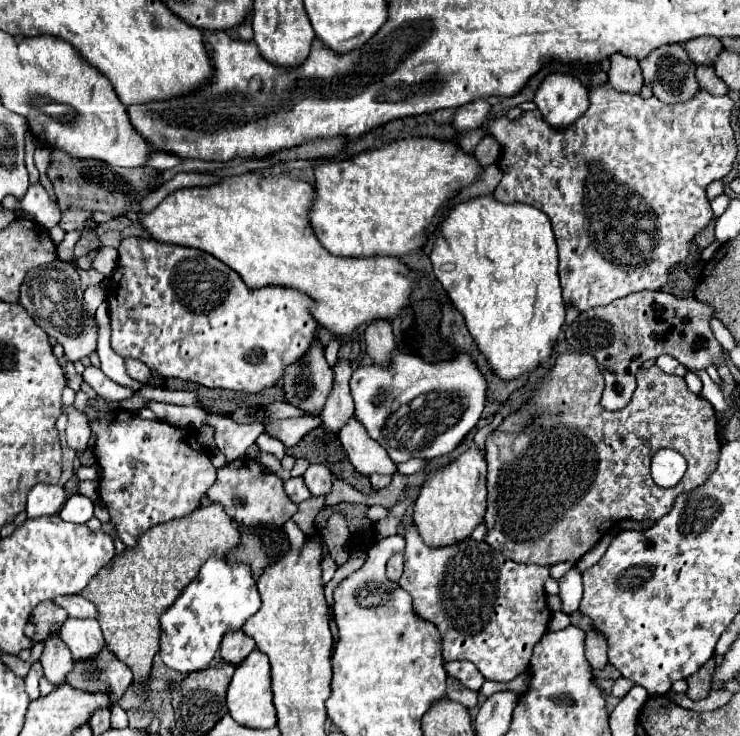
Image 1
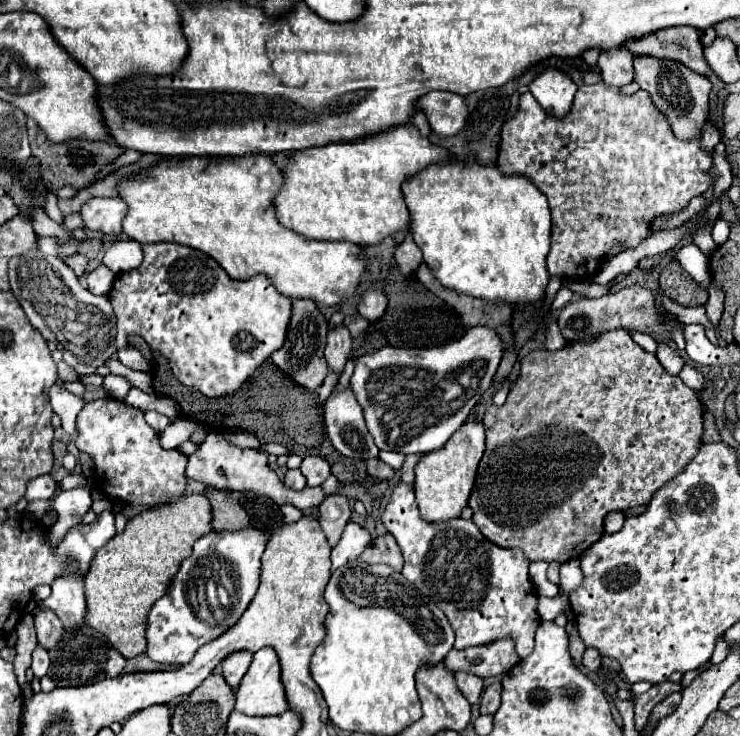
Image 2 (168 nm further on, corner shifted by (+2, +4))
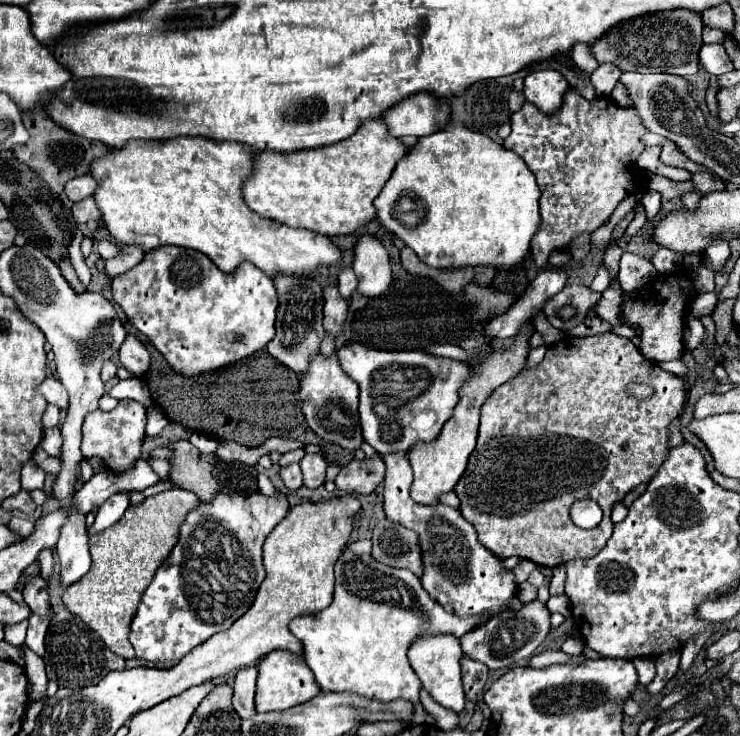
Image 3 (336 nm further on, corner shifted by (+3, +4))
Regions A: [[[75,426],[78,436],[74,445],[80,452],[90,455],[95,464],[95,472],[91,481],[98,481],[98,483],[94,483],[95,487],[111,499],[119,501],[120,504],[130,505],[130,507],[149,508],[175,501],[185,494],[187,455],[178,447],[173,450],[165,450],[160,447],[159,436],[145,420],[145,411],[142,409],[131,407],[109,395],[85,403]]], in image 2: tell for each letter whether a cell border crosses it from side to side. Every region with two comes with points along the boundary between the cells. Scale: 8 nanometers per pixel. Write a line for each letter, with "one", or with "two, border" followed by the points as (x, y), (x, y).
A: one

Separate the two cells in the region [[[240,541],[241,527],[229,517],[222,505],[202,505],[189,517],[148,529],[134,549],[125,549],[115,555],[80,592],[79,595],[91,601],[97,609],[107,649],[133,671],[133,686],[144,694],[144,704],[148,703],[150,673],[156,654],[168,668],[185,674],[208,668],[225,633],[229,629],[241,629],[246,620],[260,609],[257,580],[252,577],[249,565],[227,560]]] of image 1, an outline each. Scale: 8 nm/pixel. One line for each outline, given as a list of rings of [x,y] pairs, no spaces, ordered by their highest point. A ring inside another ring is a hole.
[[[216,503],[202,505],[189,517],[154,525],[148,529],[141,535],[134,549],[125,549],[123,553],[115,555],[80,592],[79,595],[91,601],[97,609],[98,621],[107,649],[133,671],[133,686],[144,694],[144,704],[148,703],[153,659],[160,650],[160,617],[172,607],[173,602],[177,601],[185,587],[196,579],[204,562],[211,558],[227,558],[232,550],[238,548],[240,541],[241,527],[229,517],[222,505]]]
[[[211,558],[204,562],[198,576],[173,602],[172,607],[160,617],[161,635],[159,657],[168,668],[182,673],[208,668],[218,653],[222,639],[229,629],[241,629],[246,620],[252,617],[261,606],[260,595],[256,591],[257,580],[252,577],[249,565],[229,563],[227,558]]]

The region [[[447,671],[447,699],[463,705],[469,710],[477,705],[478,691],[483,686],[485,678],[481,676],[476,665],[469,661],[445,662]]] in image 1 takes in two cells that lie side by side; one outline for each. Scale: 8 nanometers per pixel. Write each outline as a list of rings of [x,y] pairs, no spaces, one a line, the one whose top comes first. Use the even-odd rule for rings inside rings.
[[[469,661],[445,662],[444,669],[447,671],[447,675],[457,679],[461,685],[465,685],[468,689],[476,692],[480,690],[485,682],[480,670],[473,663],[469,663]]]
[[[450,676],[447,678],[447,699],[450,701],[455,701],[455,703],[463,705],[465,709],[469,710],[477,705],[478,696],[478,692],[461,685],[457,679]]]

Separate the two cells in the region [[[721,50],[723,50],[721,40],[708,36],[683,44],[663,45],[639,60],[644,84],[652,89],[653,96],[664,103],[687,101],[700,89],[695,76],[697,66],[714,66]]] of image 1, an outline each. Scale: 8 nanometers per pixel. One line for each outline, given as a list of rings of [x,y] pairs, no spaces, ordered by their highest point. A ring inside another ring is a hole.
[[[708,36],[688,41],[683,46],[689,60],[697,66],[714,66],[723,50],[721,40]]]
[[[683,44],[663,45],[639,60],[639,64],[644,84],[652,89],[653,96],[657,97],[659,101],[669,104],[684,102],[693,97],[693,94],[700,89],[695,76],[697,65],[689,60]]]

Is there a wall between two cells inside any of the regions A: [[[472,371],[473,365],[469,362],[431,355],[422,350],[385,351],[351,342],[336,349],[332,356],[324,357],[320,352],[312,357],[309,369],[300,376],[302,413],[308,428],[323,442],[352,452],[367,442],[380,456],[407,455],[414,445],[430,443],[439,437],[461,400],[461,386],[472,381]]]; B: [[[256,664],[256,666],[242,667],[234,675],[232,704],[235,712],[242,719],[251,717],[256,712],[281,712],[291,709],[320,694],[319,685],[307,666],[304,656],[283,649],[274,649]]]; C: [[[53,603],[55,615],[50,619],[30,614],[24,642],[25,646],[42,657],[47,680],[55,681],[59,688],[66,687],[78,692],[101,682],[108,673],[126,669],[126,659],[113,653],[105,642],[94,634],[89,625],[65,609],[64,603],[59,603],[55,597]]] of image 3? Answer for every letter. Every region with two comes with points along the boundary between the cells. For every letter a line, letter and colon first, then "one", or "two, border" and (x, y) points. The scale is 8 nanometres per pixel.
A: two, border (335, 353), (340, 368), (358, 387), (357, 411), (364, 441)
B: two, border (256, 665), (257, 676), (253, 696), (253, 704), (256, 711)
C: two, border (49, 619), (47, 632), (44, 636), (42, 658)

